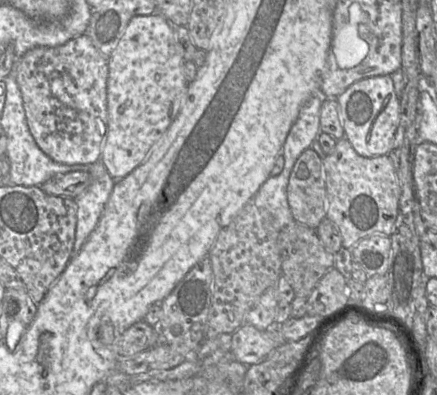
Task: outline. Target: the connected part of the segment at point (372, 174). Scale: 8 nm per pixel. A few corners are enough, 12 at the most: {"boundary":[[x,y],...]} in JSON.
{"boundary":[[345,137],[324,154],[326,217],[351,249],[390,236],[399,180],[388,154]]}

